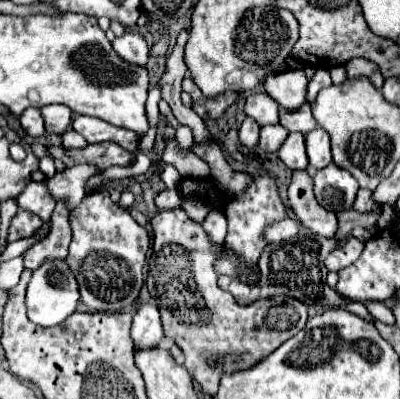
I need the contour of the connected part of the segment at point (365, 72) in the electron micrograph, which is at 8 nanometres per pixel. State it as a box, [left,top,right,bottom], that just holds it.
[344,58,384,90]

